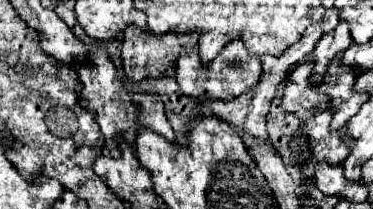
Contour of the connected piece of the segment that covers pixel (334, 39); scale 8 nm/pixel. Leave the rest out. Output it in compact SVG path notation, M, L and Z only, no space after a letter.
M340 21L334 31L324 33L322 39L318 41L316 49L314 49L314 69L316 69L314 77L322 79L326 69L328 69L328 63L332 61L332 57L338 51L348 49L350 43L352 43L352 37L348 37L348 23L346 21Z

